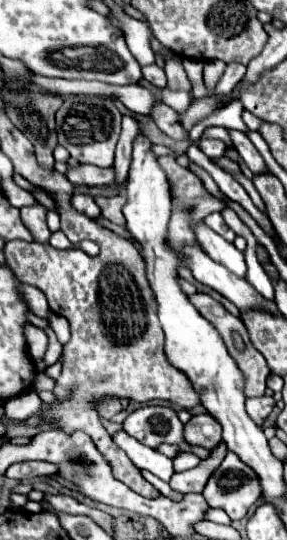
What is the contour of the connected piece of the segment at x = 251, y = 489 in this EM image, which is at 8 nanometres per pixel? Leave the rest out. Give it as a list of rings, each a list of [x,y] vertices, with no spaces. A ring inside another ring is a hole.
[[[233,453],[225,455],[223,463],[213,471],[203,489],[207,505],[223,509],[231,521],[243,519],[259,495],[261,485],[257,475]]]

